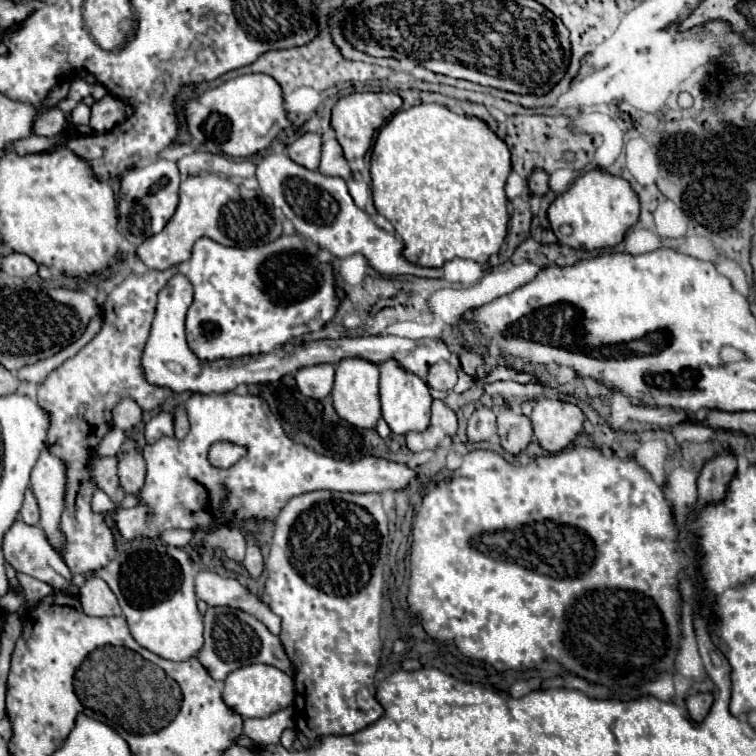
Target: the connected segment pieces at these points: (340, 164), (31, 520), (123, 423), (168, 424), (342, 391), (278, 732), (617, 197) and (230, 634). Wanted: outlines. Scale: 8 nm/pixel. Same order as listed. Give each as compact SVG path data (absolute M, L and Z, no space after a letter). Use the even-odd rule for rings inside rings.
M326 140L322 144L322 162L320 162L318 170L326 176L340 176L340 178L350 176L350 166L344 160L342 148L336 140Z
M26 490L26 498L24 498L24 506L20 510L20 518L30 524L30 526L38 526L40 522L40 512L38 512L38 504L34 500L34 494L30 490Z
M122 400L112 412L112 424L124 432L142 422L142 408L134 400Z
M158 412L146 424L146 442L154 444L162 436L174 436L174 416L170 412Z
M348 358L336 366L336 380L332 388L332 400L338 416L350 422L356 428L374 430L380 420L380 404L378 404L378 366L370 364L368 360Z
M284 708L282 712L276 712L266 718L248 718L244 722L244 734L260 746L278 744L286 728L294 728L292 708Z
M590 170L582 174L564 194L560 194L548 208L548 218L560 244L570 248L600 250L620 244L626 232L638 222L640 204L630 184L604 170ZM562 226L570 226L572 234L562 234Z
M208 608L208 612L204 614L204 648L198 654L198 660L216 682L224 682L224 678L232 670L246 666L246 664L254 664L254 662L276 666L290 676L294 674L280 638L272 634L254 616L242 610L234 610L234 608Z

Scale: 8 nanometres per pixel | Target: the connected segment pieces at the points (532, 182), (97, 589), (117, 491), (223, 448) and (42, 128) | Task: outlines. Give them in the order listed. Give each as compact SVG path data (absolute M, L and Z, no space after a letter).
M534 170L528 178L528 186L530 186L532 194L544 196L548 192L548 174L542 172L542 170Z
M98 576L88 578L84 586L80 586L78 598L84 612L90 616L120 616L122 614L116 596L108 588L108 584Z
M120 453L115 456L106 456L98 462L96 468L96 484L110 496L110 500L115 503L122 502L125 492L118 480L118 460Z
M216 442L208 450L208 460L214 468L230 468L234 466L242 456L246 454L246 448L232 442Z
M54 106L46 114L36 116L36 120L34 120L34 134L38 134L38 136L56 136L68 124L70 124L70 116L64 114L58 106Z

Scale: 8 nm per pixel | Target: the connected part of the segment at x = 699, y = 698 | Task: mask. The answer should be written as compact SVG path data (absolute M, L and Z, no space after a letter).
M700 692L700 694L692 694L686 698L686 708L688 708L688 714L694 722L700 722L706 712L710 710L710 704L714 702L714 696L708 694L708 692Z

